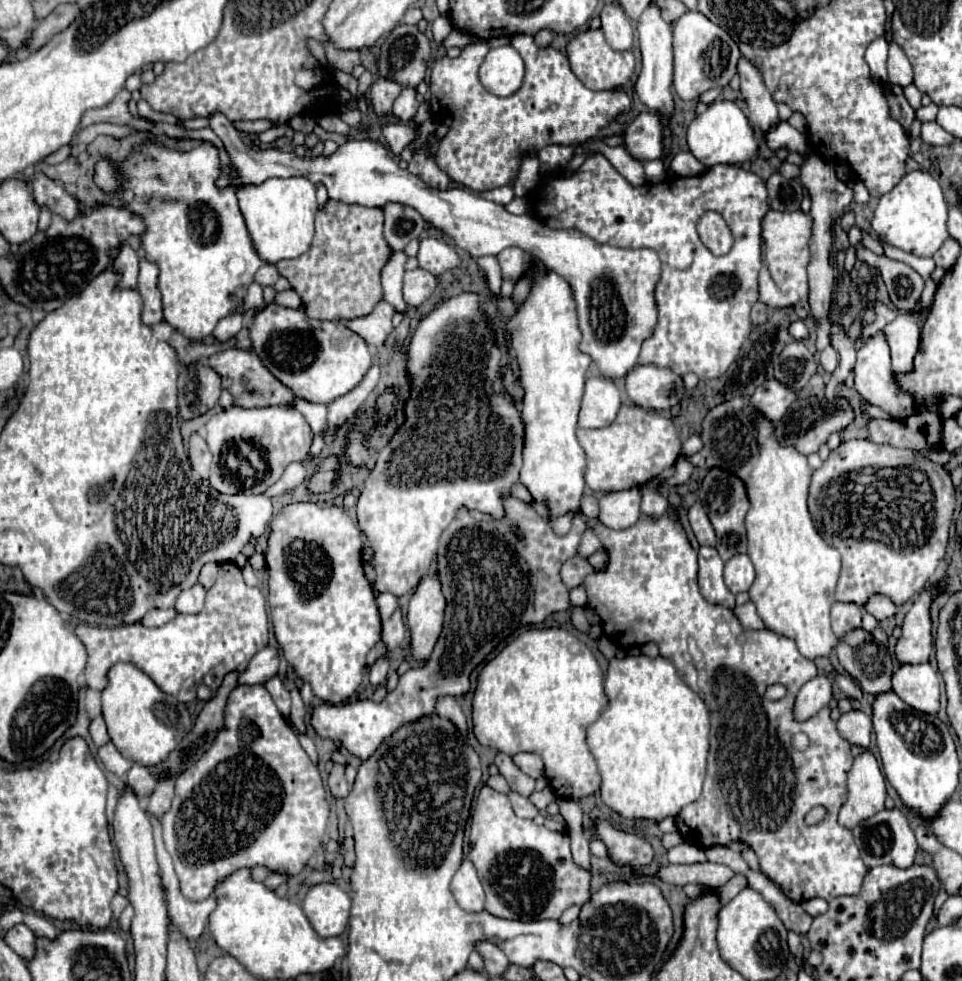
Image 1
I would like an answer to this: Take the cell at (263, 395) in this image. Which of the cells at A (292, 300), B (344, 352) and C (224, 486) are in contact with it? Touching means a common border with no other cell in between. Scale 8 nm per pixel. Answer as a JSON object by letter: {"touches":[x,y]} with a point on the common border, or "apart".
{"A":"apart","B":{"touches":[273,374]},"C":{"touches":[263,407]}}

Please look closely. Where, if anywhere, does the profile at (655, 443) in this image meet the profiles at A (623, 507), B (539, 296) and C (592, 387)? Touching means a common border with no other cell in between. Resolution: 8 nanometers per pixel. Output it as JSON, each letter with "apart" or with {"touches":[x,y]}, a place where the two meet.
{"A":{"touches":[620,490]},"B":{"touches":[585,458]},"C":{"touches":[601,426]}}

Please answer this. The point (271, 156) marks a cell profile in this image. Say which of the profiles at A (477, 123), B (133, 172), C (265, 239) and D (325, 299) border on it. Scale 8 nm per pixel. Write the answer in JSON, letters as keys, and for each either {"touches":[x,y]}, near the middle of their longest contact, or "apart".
{"A":{"touches":[467,188]},"B":{"touches":[226,185]},"C":{"touches":[279,177]},"D":{"touches":[355,203]}}

